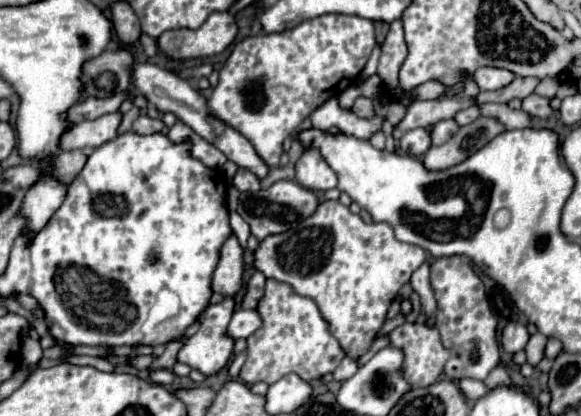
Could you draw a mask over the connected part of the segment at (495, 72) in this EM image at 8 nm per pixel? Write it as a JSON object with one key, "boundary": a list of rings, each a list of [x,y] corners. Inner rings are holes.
{"boundary":[[[486,66],[486,68],[478,68],[472,74],[472,80],[478,84],[480,90],[500,90],[514,80],[514,74],[510,70]]]}

